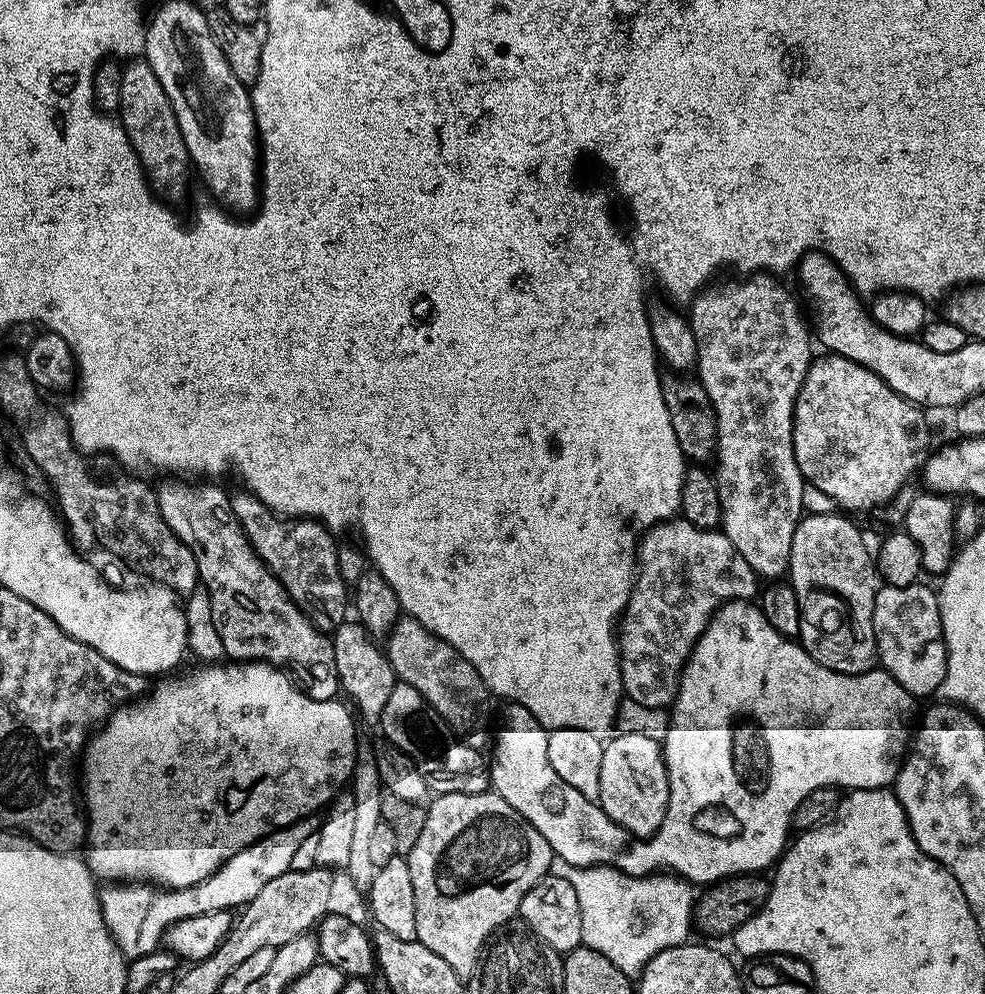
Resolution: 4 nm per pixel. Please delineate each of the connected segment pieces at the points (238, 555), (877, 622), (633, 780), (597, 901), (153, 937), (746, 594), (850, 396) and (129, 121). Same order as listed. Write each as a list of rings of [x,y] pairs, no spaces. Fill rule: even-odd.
[[[168,482],[172,484],[164,484],[158,488],[156,492],[156,501],[162,510],[162,518],[166,522],[166,526],[170,526],[170,530],[174,530],[174,534],[178,534],[178,538],[182,538],[182,542],[186,542],[186,546],[190,546],[190,550],[194,554],[194,562],[198,562],[198,574],[200,575],[200,584],[208,591],[210,598],[210,610],[214,610],[214,626],[218,629],[218,638],[222,638],[222,646],[224,647],[225,657],[231,658],[236,662],[263,662],[272,664],[275,668],[280,668],[288,673],[293,680],[296,681],[296,687],[302,689],[310,698],[315,700],[335,700],[340,692],[340,679],[336,673],[334,666],[334,646],[331,639],[319,628],[308,621],[304,611],[296,605],[292,599],[286,594],[286,590],[278,582],[278,578],[274,578],[274,574],[262,562],[262,558],[258,558],[258,554],[252,549],[252,544],[246,538],[246,534],[242,530],[242,526],[236,521],[236,515],[232,512],[232,502],[229,493],[223,492],[216,482]]]
[[[924,582],[910,586],[884,584],[874,598],[872,621],[879,663],[913,698],[939,693],[942,678],[946,678],[946,646],[936,598],[937,593]]]
[[[644,733],[616,734],[612,741],[608,740],[604,744],[599,785],[599,811],[615,827],[617,824],[625,828],[632,838],[653,836],[662,826],[662,818],[666,818],[666,806],[670,798],[670,782],[661,741],[647,737]]]
[[[559,858],[553,859],[550,872],[566,878],[578,894],[583,947],[598,950],[629,978],[643,972],[654,954],[689,939],[688,927],[694,924],[694,888],[675,874],[631,876],[603,866],[579,868]]]
[[[305,818],[285,828],[279,828],[268,836],[263,836],[250,846],[246,846],[238,854],[234,854],[222,865],[210,878],[206,878],[200,884],[189,888],[162,888],[147,882],[108,882],[99,889],[100,909],[102,918],[108,927],[108,933],[114,938],[118,950],[123,954],[125,961],[131,962],[142,958],[146,954],[157,951],[161,947],[164,932],[172,924],[182,922],[186,918],[198,918],[209,916],[215,912],[243,909],[254,897],[260,893],[262,886],[266,886],[278,874],[286,874],[297,863],[296,855],[304,843],[313,839],[318,824],[315,819]]]
[[[683,518],[664,520],[661,524],[655,524],[654,527],[648,529],[638,540],[638,547],[636,549],[636,579],[632,582],[632,593],[628,595],[628,604],[624,607],[624,614],[618,621],[620,677],[624,683],[624,696],[634,702],[642,703],[644,706],[667,709],[676,698],[676,691],[680,685],[680,674],[684,670],[684,665],[688,662],[688,655],[692,652],[692,645],[704,633],[706,626],[712,621],[712,616],[723,604],[728,604],[732,600],[751,601],[758,592],[756,583],[758,583],[758,577],[755,570],[750,566],[750,562],[746,562],[746,558],[742,558],[742,554],[738,554],[738,550],[734,550],[730,538],[726,538],[723,531],[699,528]]]
[[[820,354],[812,361],[804,384],[800,387],[800,393],[794,406],[794,418],[792,419],[792,441],[794,442],[794,458],[798,462],[798,470],[804,475],[805,481],[812,484],[824,496],[829,496],[836,504],[841,504],[843,511],[848,514],[852,512],[868,512],[871,508],[880,508],[888,504],[900,492],[900,487],[911,478],[912,475],[921,471],[922,465],[928,459],[930,452],[928,448],[928,424],[924,421],[925,413],[917,405],[910,403],[906,398],[899,396],[878,374],[871,372],[869,368],[863,368],[858,362],[847,360],[844,356],[835,354]]]
[[[134,58],[128,63],[130,64],[126,64],[120,73],[122,98],[119,122],[130,138],[130,146],[134,146],[138,154],[148,183],[161,197],[180,196],[188,184],[190,161],[186,142],[182,142],[178,118],[174,118],[174,106],[170,106],[170,98],[166,98],[166,90],[162,90],[162,82],[158,82],[158,76],[147,59]]]

